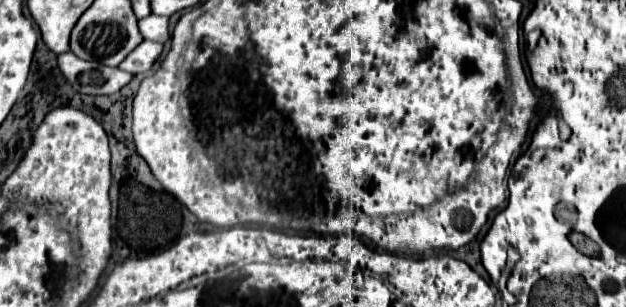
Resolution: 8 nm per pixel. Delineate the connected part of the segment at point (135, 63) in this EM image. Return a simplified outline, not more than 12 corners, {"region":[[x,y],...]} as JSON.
{"region":[[145,40],[119,64],[131,74],[149,72],[163,44]]}

